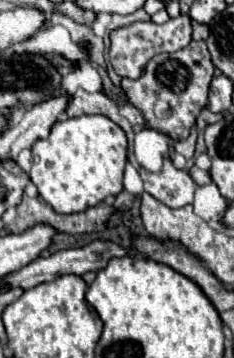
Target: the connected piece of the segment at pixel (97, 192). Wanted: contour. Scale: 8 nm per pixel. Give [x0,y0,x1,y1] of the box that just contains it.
[30,116,128,214]

